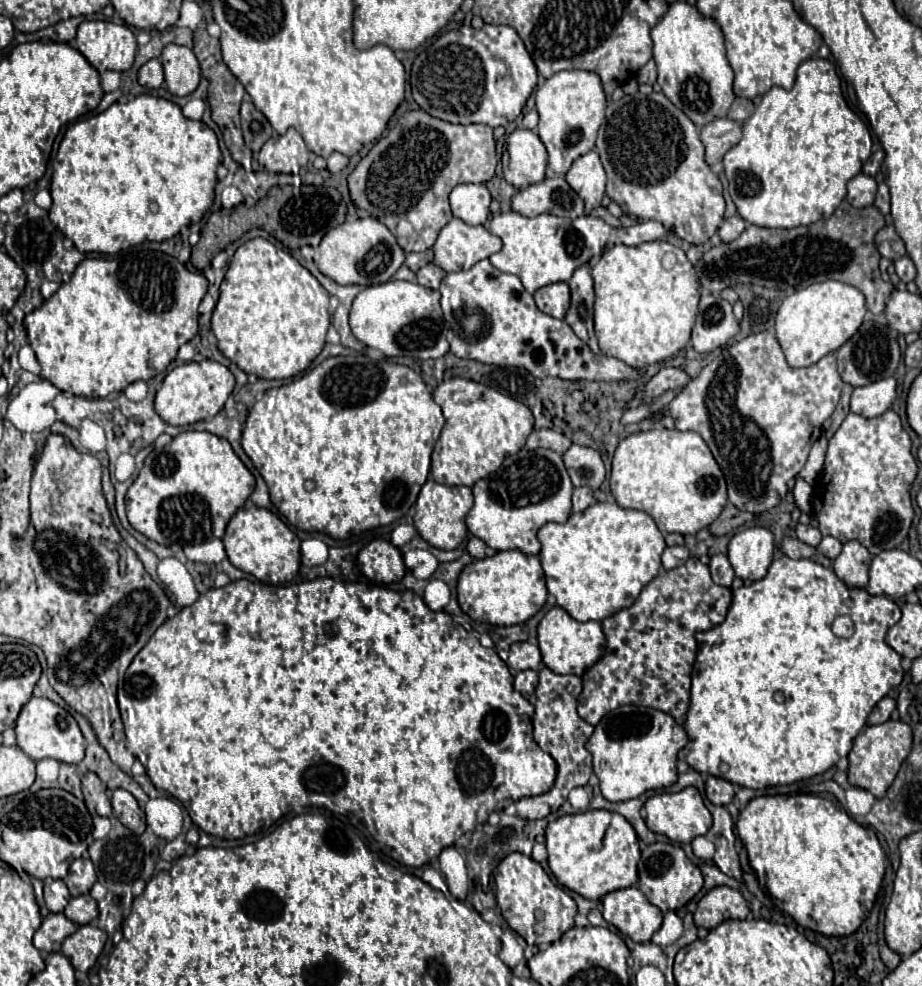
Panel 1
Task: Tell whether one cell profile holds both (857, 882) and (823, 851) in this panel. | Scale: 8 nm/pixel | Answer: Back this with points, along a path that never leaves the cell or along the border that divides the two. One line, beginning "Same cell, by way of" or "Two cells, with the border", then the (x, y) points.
Same cell, by way of (854, 882)

